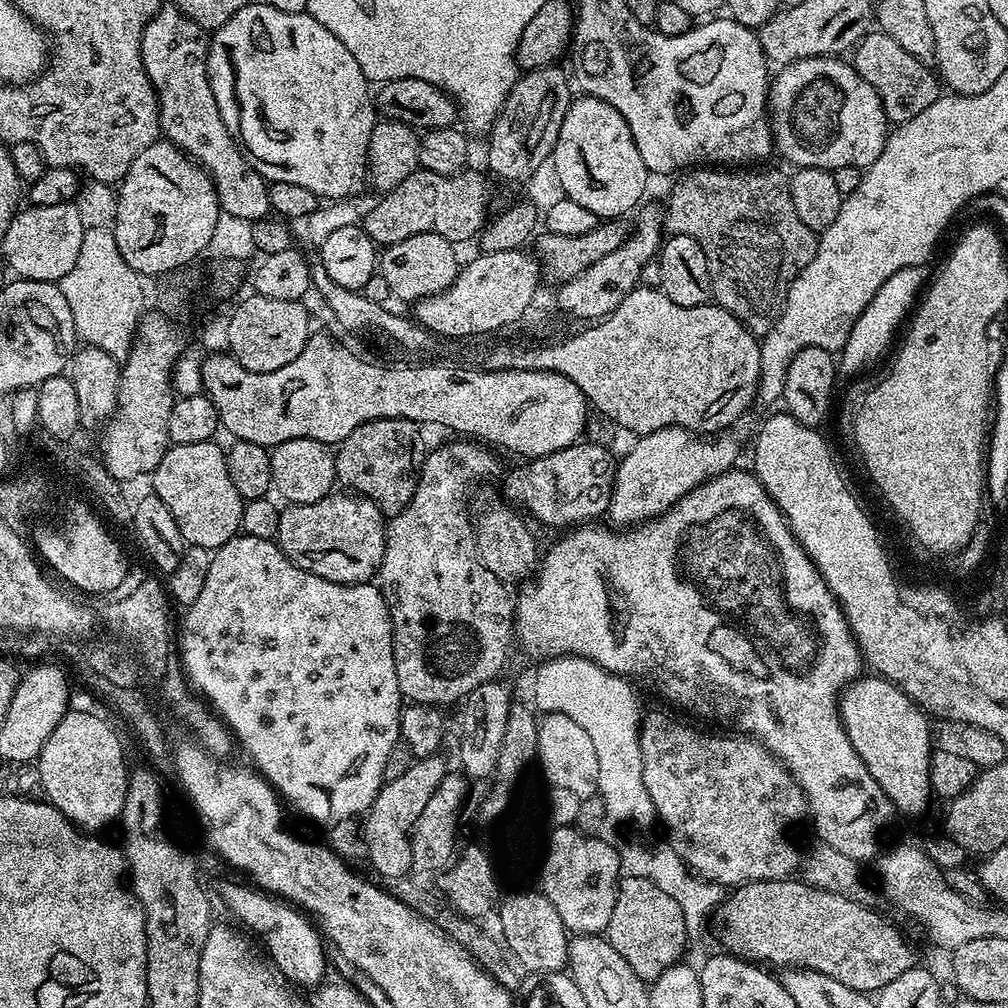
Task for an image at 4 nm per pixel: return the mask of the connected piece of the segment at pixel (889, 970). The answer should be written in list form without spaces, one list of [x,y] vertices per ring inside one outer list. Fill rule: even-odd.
[[[800,878],[752,880],[733,892],[718,909],[720,940],[733,956],[773,964],[768,966],[776,970],[818,970],[850,990],[869,994],[917,967],[907,938],[890,921],[883,920],[876,908],[850,902],[842,894],[830,894],[830,890],[810,886]]]

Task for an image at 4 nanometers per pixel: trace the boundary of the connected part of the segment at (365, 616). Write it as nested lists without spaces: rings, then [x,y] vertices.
[[[237,534],[212,552],[206,583],[202,585],[197,600],[187,605],[185,612],[188,613],[180,624],[180,660],[184,663],[182,671],[190,681],[191,687],[211,705],[217,716],[231,729],[239,747],[248,751],[249,758],[256,763],[255,771],[263,776],[285,801],[288,799],[302,815],[317,820],[318,823],[324,824],[323,826],[331,826],[367,813],[386,783],[384,771],[387,758],[400,740],[402,707],[392,649],[392,619],[379,587],[372,582],[339,584],[326,578],[318,578],[318,574],[310,574],[294,566],[294,562],[290,562],[290,558],[275,540]]]

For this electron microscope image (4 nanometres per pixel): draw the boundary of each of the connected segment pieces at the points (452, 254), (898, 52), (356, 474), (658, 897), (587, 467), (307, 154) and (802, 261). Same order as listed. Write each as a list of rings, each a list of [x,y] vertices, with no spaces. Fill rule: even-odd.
[[[419,232],[402,242],[387,245],[378,256],[378,275],[386,278],[386,286],[393,297],[415,302],[446,290],[454,282],[458,271],[457,245],[433,232]]]
[[[879,30],[869,31],[856,45],[854,55],[856,72],[866,78],[870,86],[874,86],[878,98],[882,98],[884,112],[893,125],[910,122],[910,118],[922,114],[922,110],[926,110],[930,102],[942,95],[942,84],[937,73],[925,61],[914,58],[914,54],[909,54],[907,50],[902,50],[902,46],[898,46],[898,42],[890,38],[890,34]]]
[[[371,420],[360,424],[358,430],[354,430],[335,449],[336,479],[340,484],[344,483],[345,489],[351,490],[357,496],[365,496],[367,500],[373,500],[380,507],[385,517],[397,516],[414,498],[414,490],[418,486],[420,471],[424,465],[426,447],[424,448],[424,436],[421,425],[412,420]]]
[[[625,875],[619,881],[616,894],[614,914],[610,914],[610,922],[606,929],[606,939],[626,962],[630,962],[630,970],[638,974],[645,982],[657,980],[667,968],[681,963],[684,947],[690,944],[686,934],[686,918],[682,918],[682,906],[666,894],[666,890],[654,886],[646,878]]]
[[[577,442],[549,456],[529,459],[520,473],[512,472],[505,478],[503,491],[507,499],[512,502],[520,499],[524,503],[523,511],[533,521],[559,530],[595,521],[592,520],[595,516],[603,517],[612,497],[614,459],[602,445],[584,443]]]
[[[249,2],[230,18],[221,28],[211,33],[208,41],[208,81],[210,90],[214,90],[214,102],[218,102],[218,110],[222,114],[222,122],[226,122],[226,130],[239,142],[240,152],[254,166],[258,175],[269,182],[295,182],[298,186],[306,186],[306,190],[313,192],[318,198],[324,196],[328,200],[344,200],[347,196],[356,196],[363,190],[368,180],[368,147],[370,146],[370,134],[374,130],[378,119],[376,105],[374,103],[374,92],[370,87],[370,81],[362,74],[362,66],[354,62],[354,54],[322,26],[309,16],[307,11],[287,12],[286,10],[274,10],[266,2]]]
[[[700,166],[681,175],[668,196],[668,209],[663,209],[662,219],[669,233],[686,234],[702,246],[710,270],[712,300],[741,320],[753,336],[763,338],[782,314],[788,287],[814,258],[818,236],[794,211],[789,177],[780,172],[756,171],[760,170],[717,170],[712,166]]]

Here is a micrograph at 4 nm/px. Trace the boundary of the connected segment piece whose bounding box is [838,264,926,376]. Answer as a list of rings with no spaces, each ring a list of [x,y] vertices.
[[[922,264],[903,268],[898,270],[898,274],[890,274],[890,278],[886,278],[886,282],[878,286],[878,294],[874,294],[874,298],[870,298],[870,306],[862,310],[858,322],[854,322],[850,330],[850,338],[846,338],[846,346],[838,354],[838,368],[843,375],[845,372],[846,375],[852,376],[855,372],[870,367],[887,350],[892,335],[899,330],[900,323],[904,320],[904,315],[906,320],[925,287],[924,271],[926,268]]]

